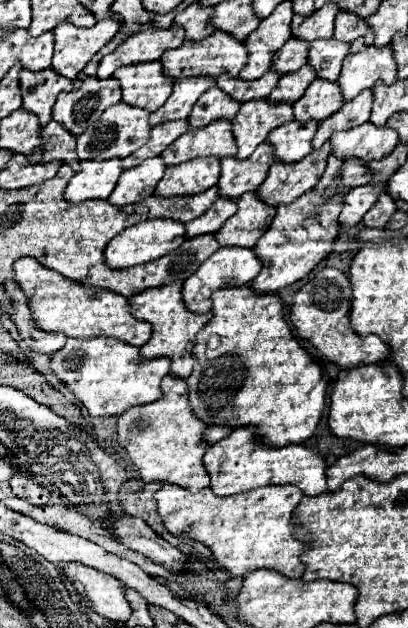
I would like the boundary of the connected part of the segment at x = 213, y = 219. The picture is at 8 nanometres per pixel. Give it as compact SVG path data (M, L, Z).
M217 198L217 202L203 216L199 216L193 222L185 224L187 238L201 236L201 234L215 234L223 226L223 222L227 218L231 218L235 212L237 212L237 204L233 200Z

